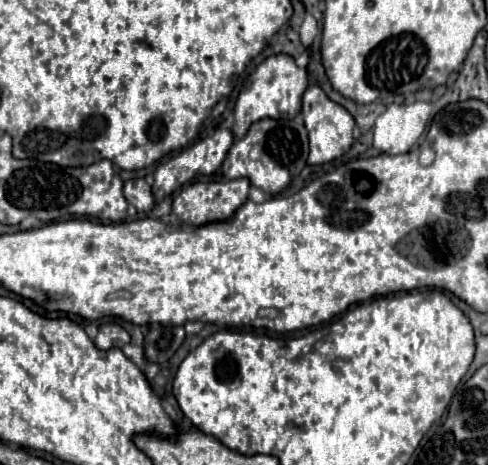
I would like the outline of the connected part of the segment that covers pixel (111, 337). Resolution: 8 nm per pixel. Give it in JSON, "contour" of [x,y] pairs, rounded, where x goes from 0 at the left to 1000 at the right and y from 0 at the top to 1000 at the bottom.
{"contour":[[[213,697],[201,710],[201,723],[193,727],[197,748],[205,753],[230,753],[230,748],[254,748],[258,740],[266,740],[266,723],[254,705],[238,701],[238,697]]]}

